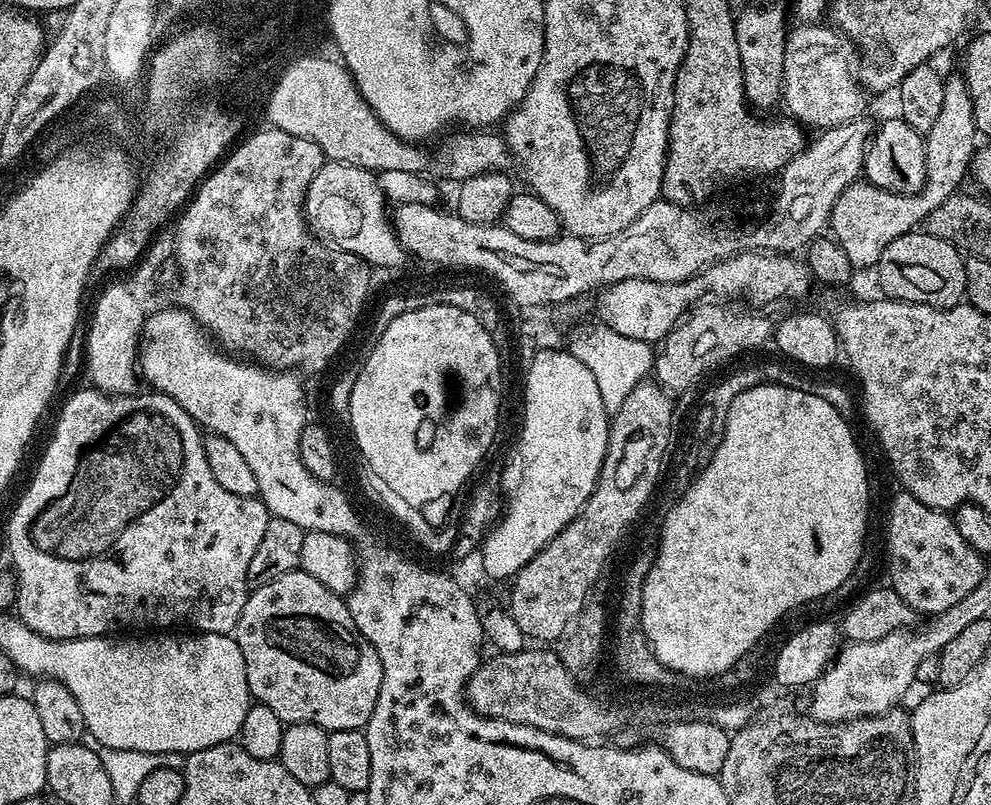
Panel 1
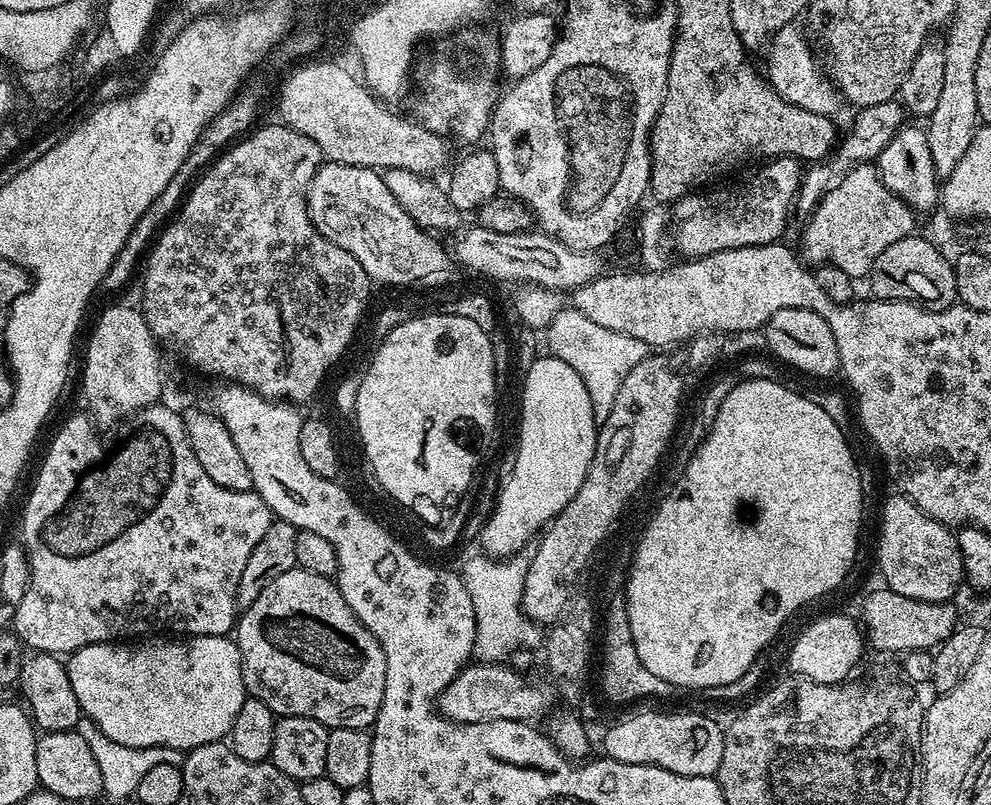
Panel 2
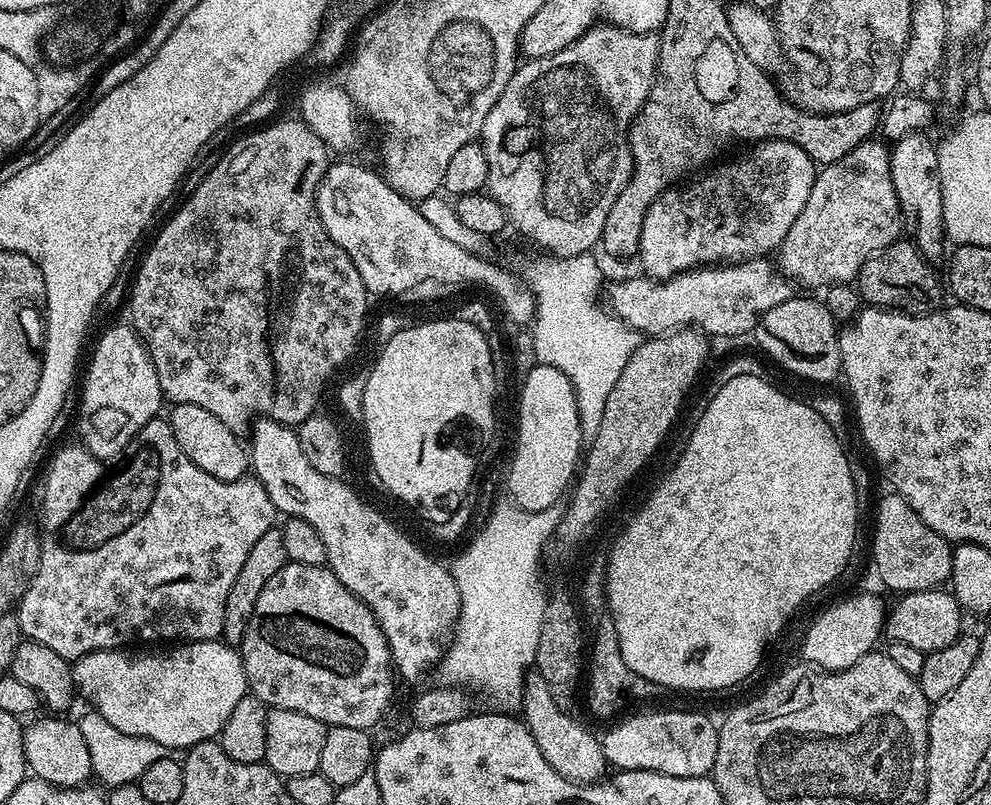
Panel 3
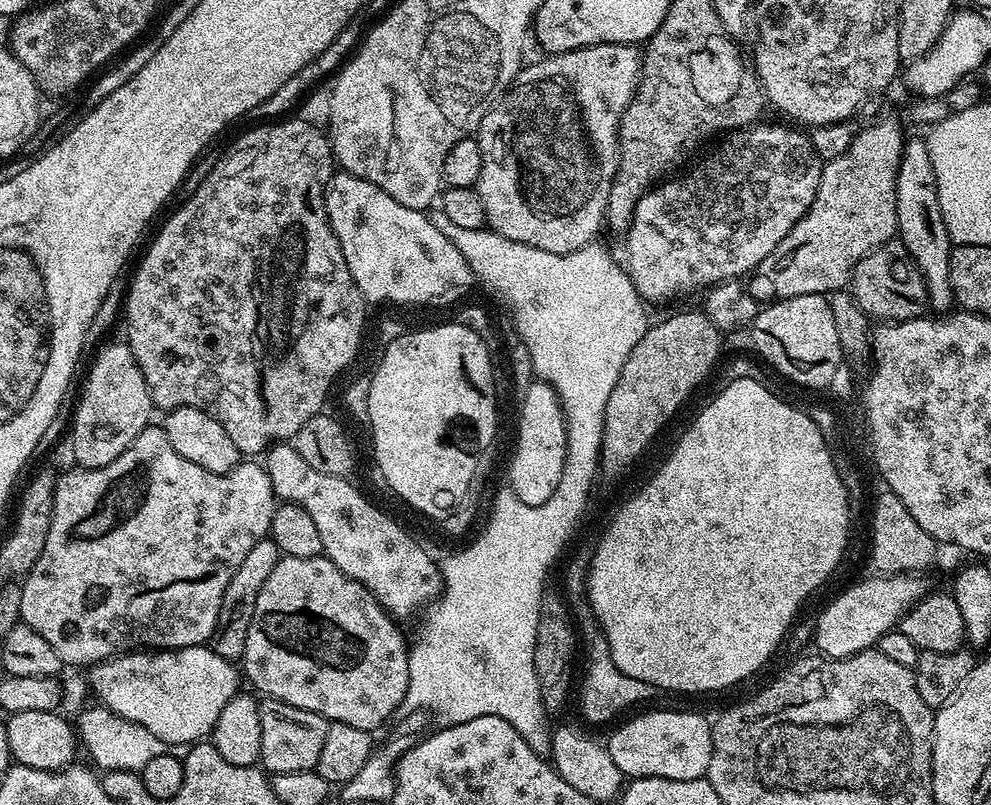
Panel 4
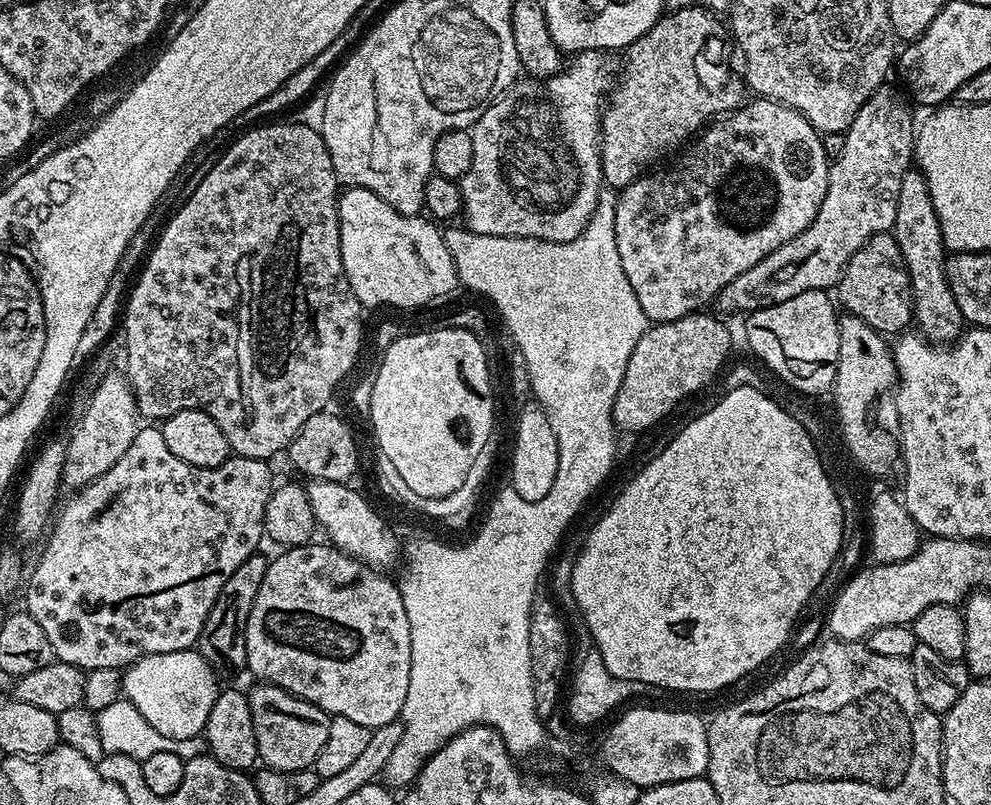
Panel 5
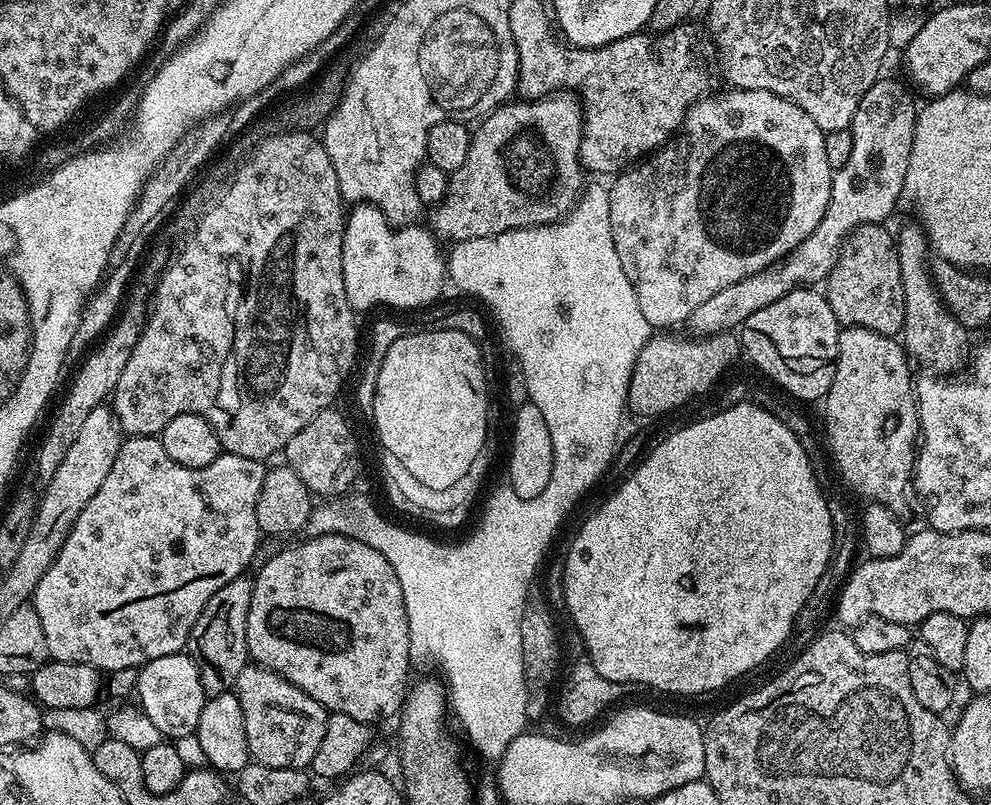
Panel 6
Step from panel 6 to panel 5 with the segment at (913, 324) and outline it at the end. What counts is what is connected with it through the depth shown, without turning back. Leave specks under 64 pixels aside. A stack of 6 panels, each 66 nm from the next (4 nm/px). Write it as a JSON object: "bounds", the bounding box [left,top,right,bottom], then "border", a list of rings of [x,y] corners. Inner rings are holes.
{"bounds":[891,170,966,344],"border":[[[910,170],[902,178],[891,235],[896,237],[898,250],[910,274],[912,318],[915,327],[920,327],[917,328],[919,335],[933,344],[952,343],[965,331],[966,325],[962,310],[958,310],[958,302],[954,302],[954,294],[950,294],[942,226],[928,193],[926,178],[918,170]]]}

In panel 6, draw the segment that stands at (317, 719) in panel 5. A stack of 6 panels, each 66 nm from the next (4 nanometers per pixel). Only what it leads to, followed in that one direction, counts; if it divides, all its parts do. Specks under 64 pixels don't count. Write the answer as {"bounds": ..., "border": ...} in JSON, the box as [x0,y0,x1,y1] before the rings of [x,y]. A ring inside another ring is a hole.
{"bounds":[234,666,328,769],"border":[[[259,666],[246,667],[238,674],[234,691],[242,702],[242,718],[246,718],[249,757],[262,766],[307,769],[318,754],[318,746],[322,746],[328,709],[277,672]]]}

